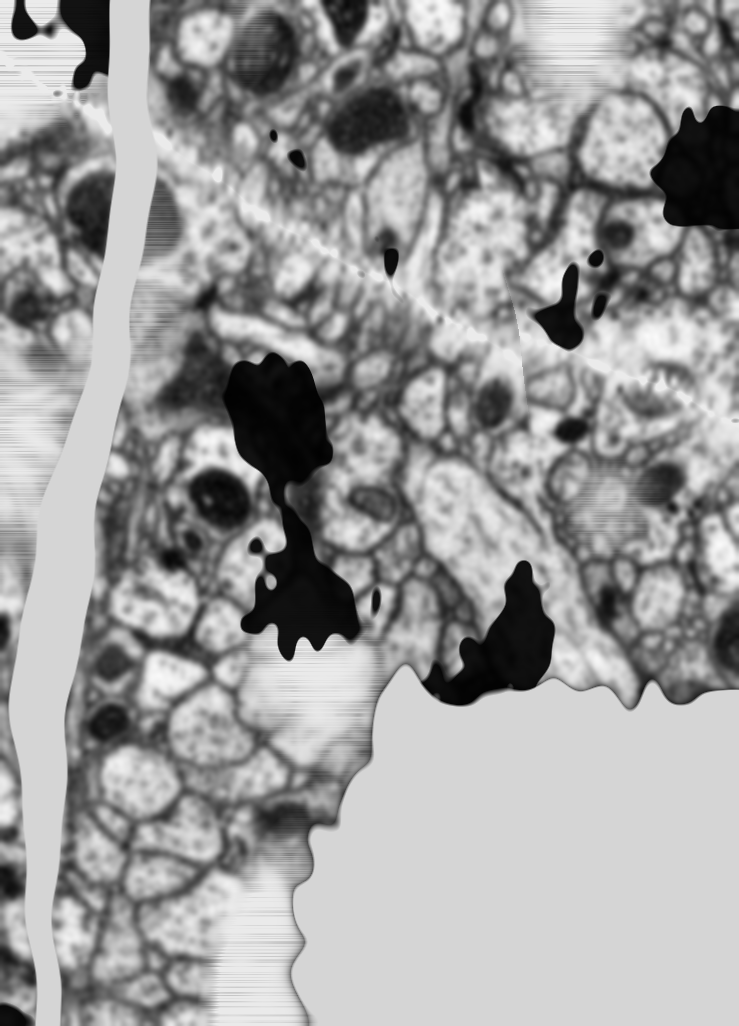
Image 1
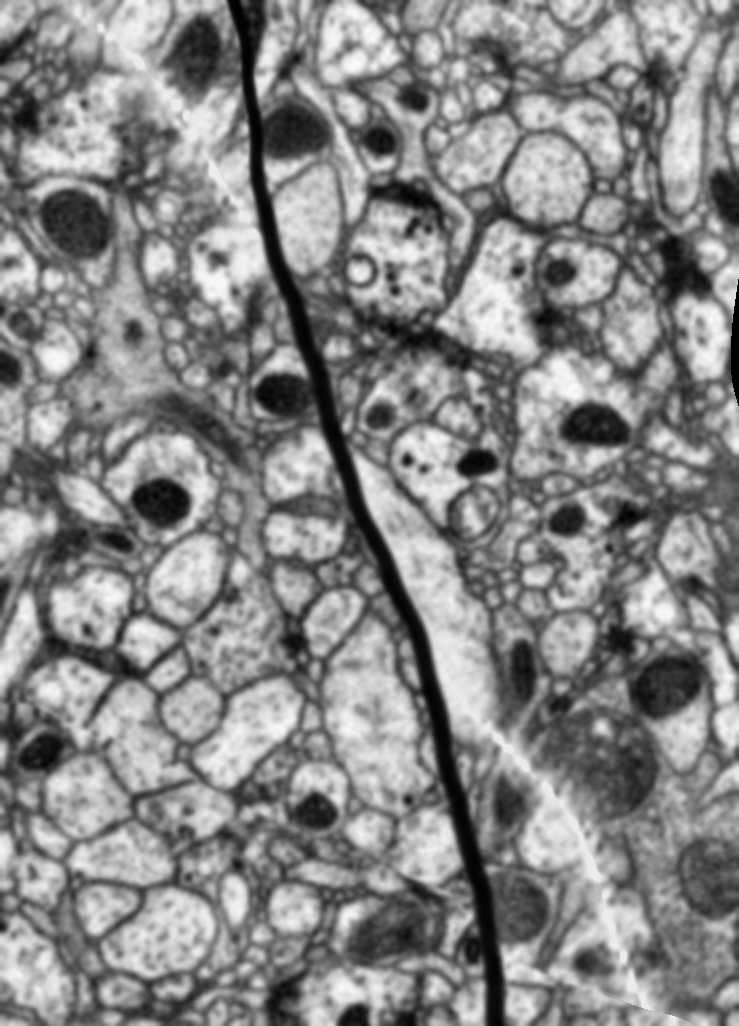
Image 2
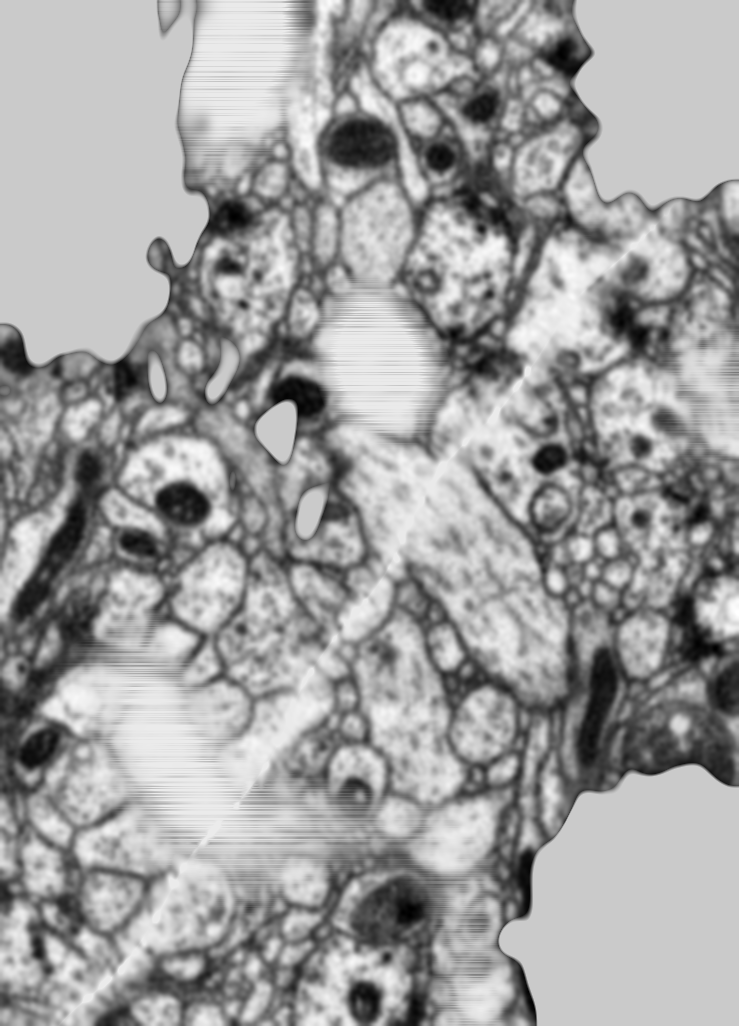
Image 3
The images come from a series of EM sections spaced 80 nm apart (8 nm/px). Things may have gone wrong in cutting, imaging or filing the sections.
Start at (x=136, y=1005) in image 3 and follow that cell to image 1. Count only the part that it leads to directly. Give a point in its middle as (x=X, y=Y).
(x=189, y=1020)

